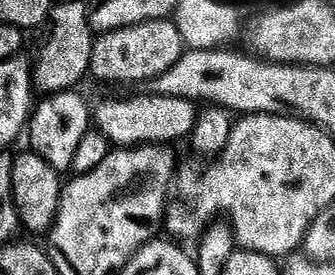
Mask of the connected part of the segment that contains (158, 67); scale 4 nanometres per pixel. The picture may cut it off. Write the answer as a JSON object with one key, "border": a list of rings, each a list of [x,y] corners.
{"border":[[[174,21],[142,22],[129,28],[114,30],[96,37],[89,73],[99,82],[116,82],[119,86],[131,86],[134,82],[154,83],[184,52],[181,32]]]}

